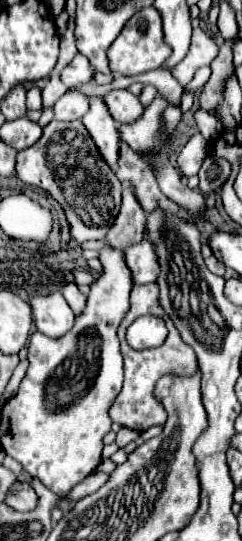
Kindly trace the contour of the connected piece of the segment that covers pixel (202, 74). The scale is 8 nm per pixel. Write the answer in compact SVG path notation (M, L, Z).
M210 66L201 67L195 73L191 82L184 87L183 93L189 93L189 92L195 93L196 90L201 89L202 86L204 86L204 84L208 81L210 75L211 75Z

